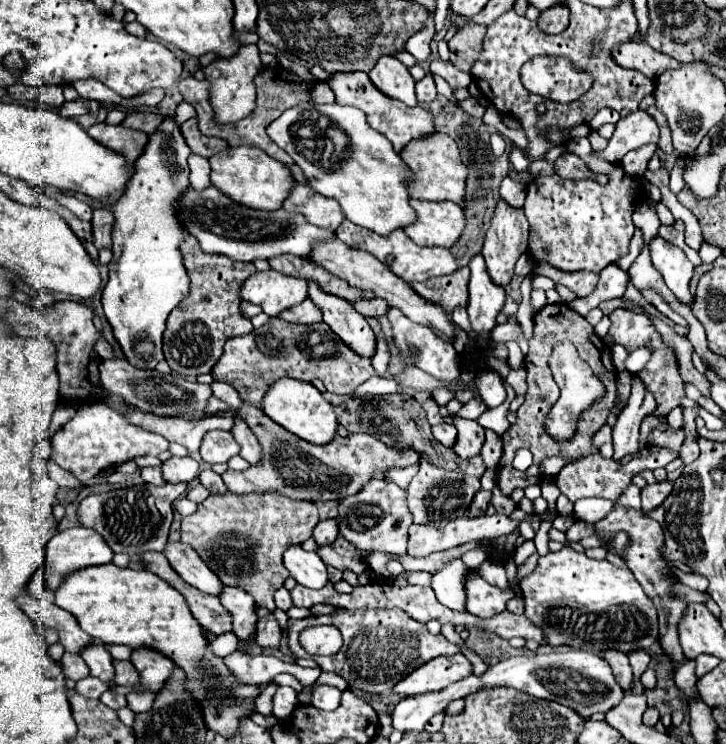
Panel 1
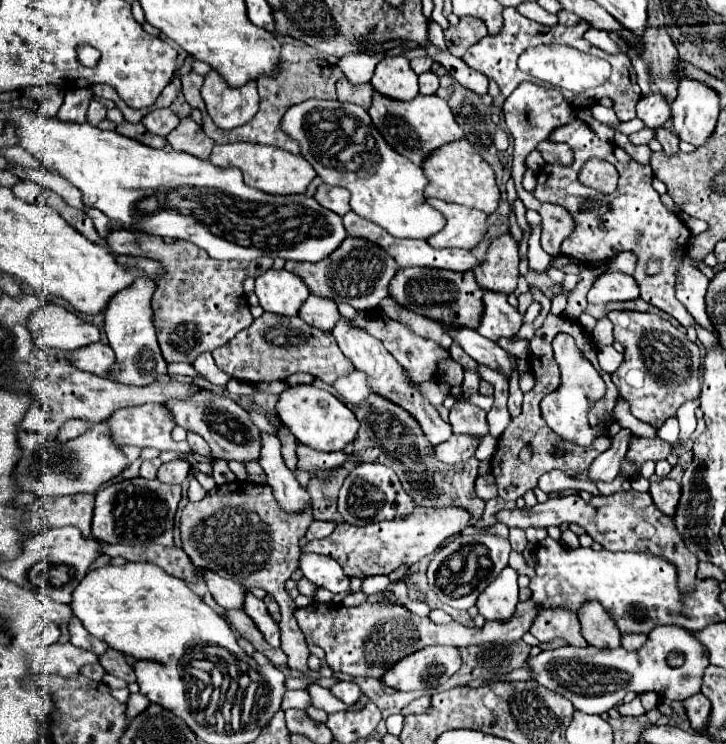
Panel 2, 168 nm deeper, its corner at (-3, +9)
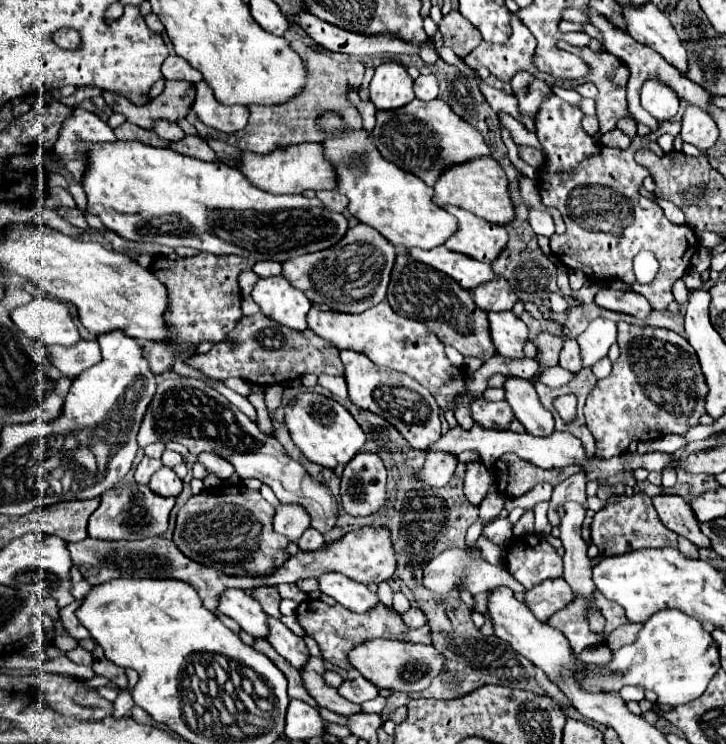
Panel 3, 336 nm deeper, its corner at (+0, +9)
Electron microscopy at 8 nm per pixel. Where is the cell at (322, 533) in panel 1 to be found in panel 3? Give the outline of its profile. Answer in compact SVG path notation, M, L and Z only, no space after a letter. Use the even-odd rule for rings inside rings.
M309 528L309 530L303 532L303 536L299 540L299 550L303 550L303 552L315 552L315 550L321 548L321 544L325 544L323 536L317 530Z

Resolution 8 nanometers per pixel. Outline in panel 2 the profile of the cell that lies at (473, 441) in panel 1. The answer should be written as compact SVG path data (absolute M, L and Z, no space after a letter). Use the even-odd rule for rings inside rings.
M452 436L450 440L438 444L434 450L438 460L446 464L456 464L456 462L468 460L476 452L478 444L480 444L480 438L476 436Z

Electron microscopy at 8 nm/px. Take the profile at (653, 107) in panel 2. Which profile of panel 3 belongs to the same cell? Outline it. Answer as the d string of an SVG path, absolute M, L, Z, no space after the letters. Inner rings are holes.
M647 80L641 88L641 106L657 120L671 120L679 110L679 96L659 80Z

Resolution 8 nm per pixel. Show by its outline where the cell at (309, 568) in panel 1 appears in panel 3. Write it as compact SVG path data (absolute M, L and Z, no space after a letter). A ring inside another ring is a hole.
M329 572L319 576L319 588L323 594L335 598L341 606L351 612L369 612L379 604L379 596L365 584L353 582L343 574Z

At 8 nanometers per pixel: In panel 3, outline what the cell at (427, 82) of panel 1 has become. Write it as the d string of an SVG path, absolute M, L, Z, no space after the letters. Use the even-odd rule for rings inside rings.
M429 74L429 76L419 76L417 80L415 80L415 96L417 98L421 98L421 100L433 100L433 98L437 98L437 94L439 94L439 88L437 88L437 78L433 76L433 74Z

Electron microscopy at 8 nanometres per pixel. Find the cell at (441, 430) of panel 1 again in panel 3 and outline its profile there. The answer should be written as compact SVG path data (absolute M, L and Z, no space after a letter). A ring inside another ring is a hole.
M341 350L341 360L345 364L349 400L355 406L369 410L385 418L389 424L393 424L401 432L401 436L411 444L411 448L423 450L441 438L439 406L435 398L421 384L389 368L375 366L367 356L361 356L359 352L353 352L353 350Z

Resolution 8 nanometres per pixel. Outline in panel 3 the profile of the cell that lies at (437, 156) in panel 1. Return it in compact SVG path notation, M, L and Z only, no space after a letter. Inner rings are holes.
M481 158L481 160L473 160L467 164L459 164L455 168L449 168L447 172L441 174L441 178L435 184L435 198L433 202L437 206L459 206L463 210L469 210L473 214L477 214L479 218L505 226L507 222L515 220L515 206L509 194L509 180L505 170L501 168L501 164L493 158Z

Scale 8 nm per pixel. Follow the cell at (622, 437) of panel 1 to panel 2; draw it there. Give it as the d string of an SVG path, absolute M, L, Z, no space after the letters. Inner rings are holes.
M622 428L614 438L610 450L602 452L590 466L590 480L614 480L620 472L620 464L626 458L628 442L632 438L632 432L628 428Z

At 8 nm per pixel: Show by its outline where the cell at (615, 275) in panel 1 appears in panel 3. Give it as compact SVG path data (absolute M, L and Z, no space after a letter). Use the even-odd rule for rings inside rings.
M613 288L599 290L599 294L595 296L595 304L605 310L631 314L631 316L639 316L639 318L647 318L653 312L651 304L641 294L621 292L621 290L613 290Z

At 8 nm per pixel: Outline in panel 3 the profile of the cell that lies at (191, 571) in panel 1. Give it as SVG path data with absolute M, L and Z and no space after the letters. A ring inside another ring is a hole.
M229 590L221 596L219 612L233 618L249 636L253 638L265 638L269 634L269 628L265 624L267 614L261 610L261 604L245 594L243 590Z

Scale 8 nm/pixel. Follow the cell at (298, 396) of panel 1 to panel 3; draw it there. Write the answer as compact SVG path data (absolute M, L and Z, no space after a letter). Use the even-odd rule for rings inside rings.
M299 394L287 408L285 408L285 422L291 432L295 446L301 454L323 468L333 470L335 466L345 466L357 452L361 452L365 444L365 432L355 422L355 418L335 400L325 398L321 394Z

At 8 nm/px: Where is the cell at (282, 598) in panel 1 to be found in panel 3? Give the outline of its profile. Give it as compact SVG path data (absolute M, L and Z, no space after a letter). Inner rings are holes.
M279 584L279 586L277 586L277 590L279 590L279 594L281 594L283 598L295 600L297 604L301 604L301 602L305 602L305 600L307 600L307 594L305 594L305 592L301 592L295 584Z

